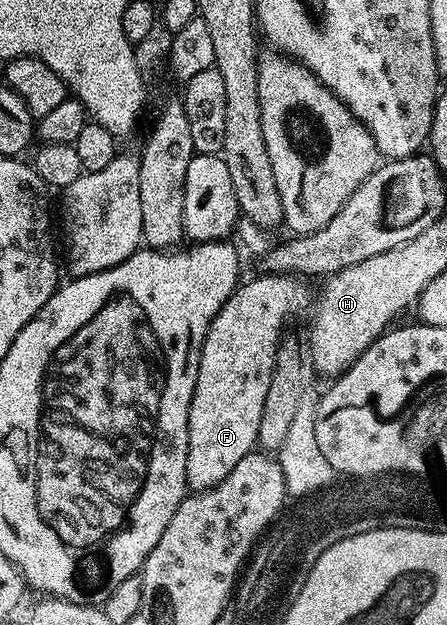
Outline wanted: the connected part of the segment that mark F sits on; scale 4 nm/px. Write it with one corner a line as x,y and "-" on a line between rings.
270,273
268,275
256,275
249,282
238,284
237,288
223,303
223,307
215,315
215,319
211,323
211,327
205,336
203,343
203,351
199,359
199,375
195,383
195,395
191,399
191,411
187,419
187,431
189,432
189,446
187,447
187,475
185,476
186,486
193,491
204,491
213,489
219,483
223,483
223,479
227,479
227,475
231,475
231,471
235,471
235,463
239,463
239,459
243,459
243,455
254,452
257,445
257,436
259,435
259,421
263,419
263,399
267,399
267,387
271,387
271,375
275,367
275,359
277,358
277,347
281,343
285,320
292,313
297,313
300,309
308,310
311,305
311,297
309,301
309,289
304,285
306,282
297,275
282,275
279,273

